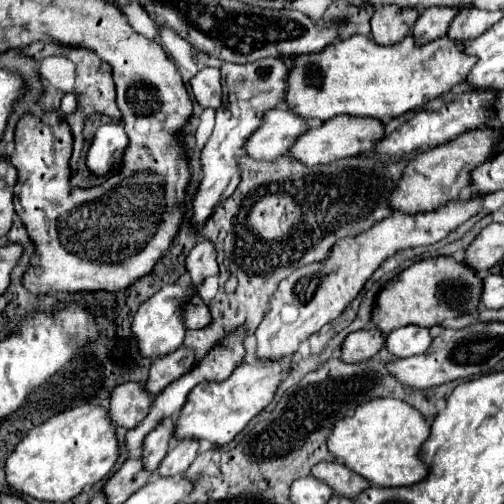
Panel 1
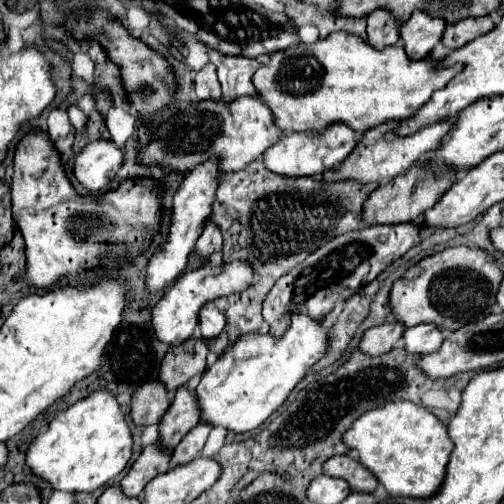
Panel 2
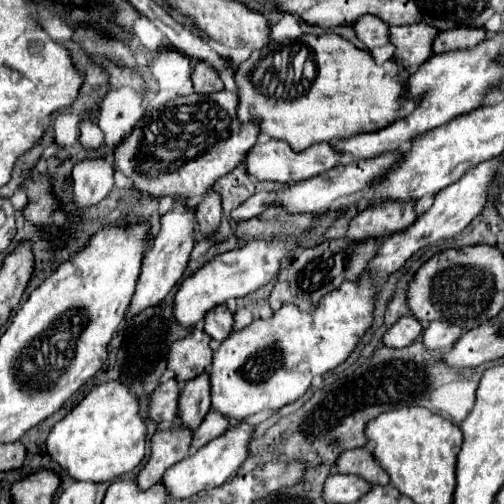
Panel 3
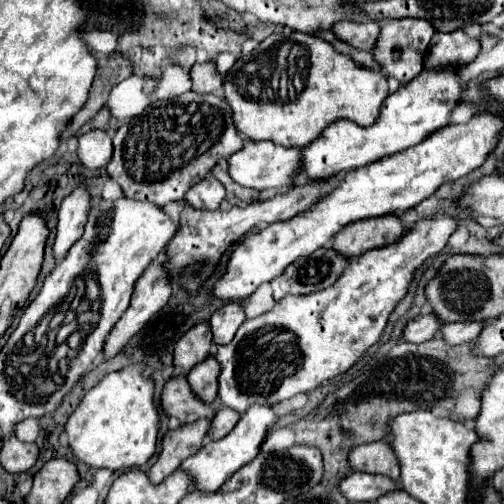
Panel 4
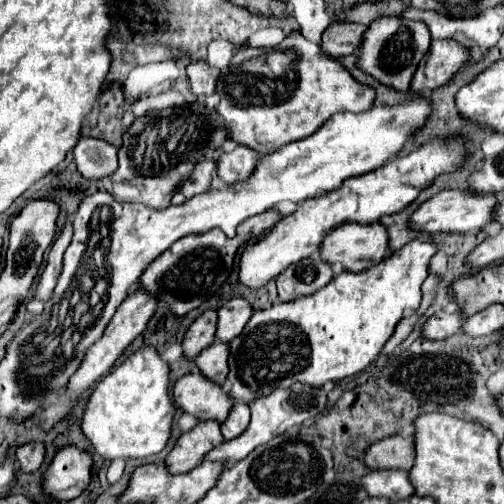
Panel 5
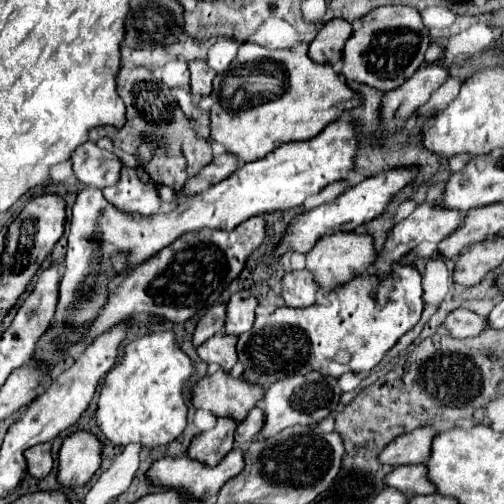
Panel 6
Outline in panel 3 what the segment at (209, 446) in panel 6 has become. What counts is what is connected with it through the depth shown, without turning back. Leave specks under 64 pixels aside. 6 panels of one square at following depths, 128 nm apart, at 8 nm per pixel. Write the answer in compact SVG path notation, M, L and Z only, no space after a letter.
M186 426L156 430L156 434L152 436L152 456L136 478L138 486L142 490L148 490L156 482L160 482L164 472L172 464L184 460L190 454L190 442L192 442L192 430Z

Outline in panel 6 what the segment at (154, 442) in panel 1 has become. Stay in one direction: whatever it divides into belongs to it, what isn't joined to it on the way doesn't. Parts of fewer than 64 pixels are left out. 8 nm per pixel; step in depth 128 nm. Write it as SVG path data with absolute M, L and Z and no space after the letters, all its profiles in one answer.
M216 334L216 336L212 336L210 340L206 340L204 344L198 346L198 354L204 362L216 362L226 372L230 372L232 366L238 362L236 342L238 342L238 336Z

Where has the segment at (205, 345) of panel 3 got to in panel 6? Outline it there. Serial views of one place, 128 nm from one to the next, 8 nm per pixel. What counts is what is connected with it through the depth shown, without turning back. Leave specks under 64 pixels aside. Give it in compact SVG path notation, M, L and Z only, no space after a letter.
M226 304L212 306L198 322L194 332L194 346L204 344L210 336L224 332L224 320L226 320Z

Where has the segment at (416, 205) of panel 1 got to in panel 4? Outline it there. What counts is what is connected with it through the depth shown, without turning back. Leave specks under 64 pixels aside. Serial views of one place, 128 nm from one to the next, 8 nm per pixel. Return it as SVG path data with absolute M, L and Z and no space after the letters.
M388 214L348 224L344 232L338 232L332 238L332 248L336 248L336 252L340 252L344 258L350 260L368 250L394 244L402 234L404 234L402 220L396 214Z

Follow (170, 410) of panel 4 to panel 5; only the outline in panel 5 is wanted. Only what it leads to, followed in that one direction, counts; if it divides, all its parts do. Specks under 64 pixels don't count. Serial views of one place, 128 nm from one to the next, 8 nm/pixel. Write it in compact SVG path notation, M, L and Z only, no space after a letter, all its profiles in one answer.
M200 372L186 374L174 384L174 402L178 408L198 416L200 420L218 422L224 422L234 406L228 392Z

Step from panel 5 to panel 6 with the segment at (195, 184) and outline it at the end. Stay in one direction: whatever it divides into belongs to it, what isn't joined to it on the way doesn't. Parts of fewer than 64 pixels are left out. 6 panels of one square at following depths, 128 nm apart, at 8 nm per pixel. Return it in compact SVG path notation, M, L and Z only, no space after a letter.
M124 66L118 76L118 94L126 104L126 126L122 130L114 130L112 126L100 126L94 130L98 130L98 134L102 136L108 136L120 150L134 156L138 156L140 144L148 142L152 146L152 160L142 162L142 168L154 180L180 190L186 178L198 174L212 160L210 142L196 136L190 120L172 98L170 88L164 82L154 80L150 70L140 66Z

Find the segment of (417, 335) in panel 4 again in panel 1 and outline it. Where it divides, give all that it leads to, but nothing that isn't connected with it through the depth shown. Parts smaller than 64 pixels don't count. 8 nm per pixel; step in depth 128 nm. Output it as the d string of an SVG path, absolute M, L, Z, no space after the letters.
M364 328L358 332L348 334L342 346L342 360L348 364L356 364L362 360L372 358L384 346L386 336L378 328Z

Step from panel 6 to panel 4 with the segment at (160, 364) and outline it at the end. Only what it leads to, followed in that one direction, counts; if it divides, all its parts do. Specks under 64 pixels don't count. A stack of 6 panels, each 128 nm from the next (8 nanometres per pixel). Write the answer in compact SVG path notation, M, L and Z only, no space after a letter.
M130 364L104 376L86 392L80 406L68 418L66 434L70 450L92 468L132 468L146 464L156 452L160 426L158 406L154 406L154 380L144 374L146 364Z

